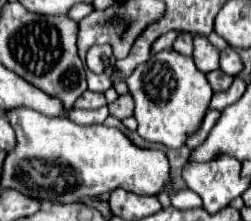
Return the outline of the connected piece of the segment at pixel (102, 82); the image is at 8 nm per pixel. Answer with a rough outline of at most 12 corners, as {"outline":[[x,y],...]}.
{"outline":[[85,65],[88,90],[106,92],[112,88],[108,74],[95,74]]}

